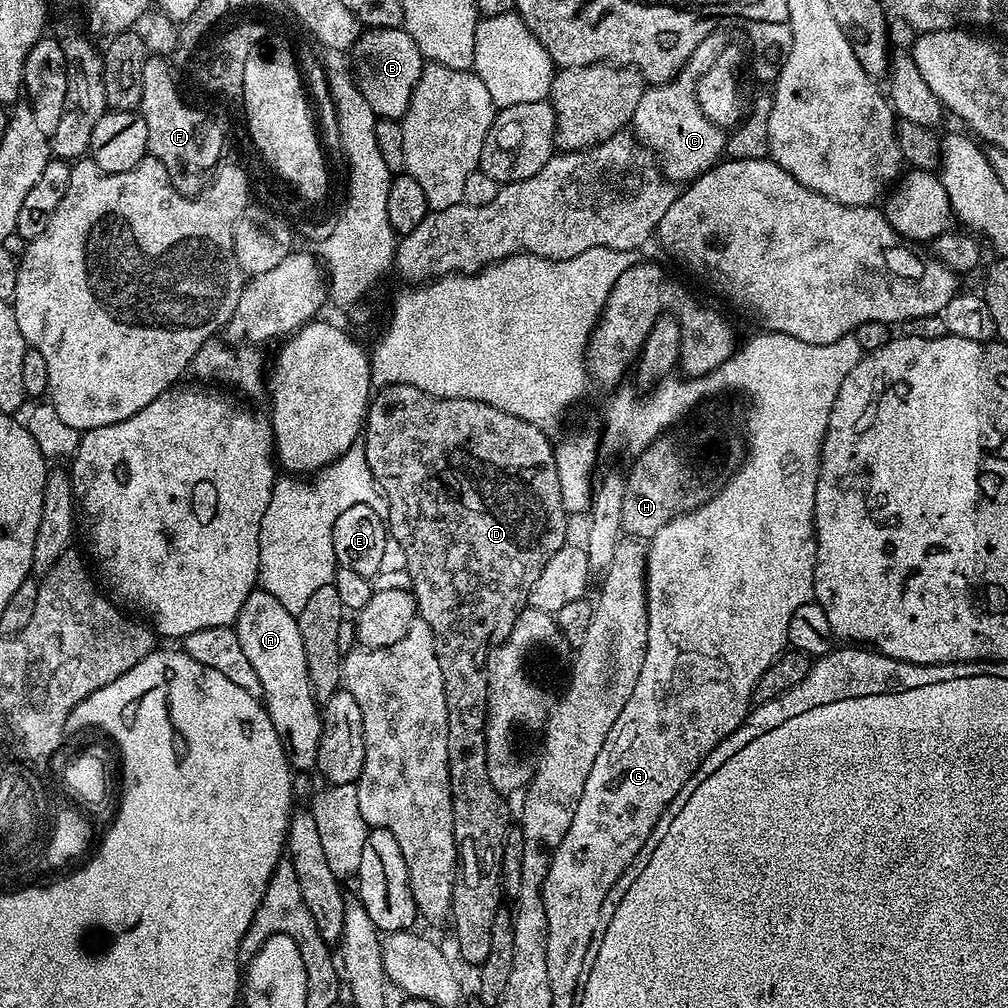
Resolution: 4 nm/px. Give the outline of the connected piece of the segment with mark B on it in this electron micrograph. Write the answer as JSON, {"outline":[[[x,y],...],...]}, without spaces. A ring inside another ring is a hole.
{"outline":[[[403,26],[361,31],[360,37],[350,49],[350,67],[356,87],[366,102],[370,102],[370,110],[374,110],[376,117],[381,120],[403,120],[425,63],[414,38],[410,38]]]}

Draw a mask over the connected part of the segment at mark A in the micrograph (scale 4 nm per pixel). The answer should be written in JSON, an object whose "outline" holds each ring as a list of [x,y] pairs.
{"outline":[[[253,590],[246,602],[242,602],[242,610],[238,610],[234,630],[250,666],[254,666],[254,674],[258,674],[258,682],[262,682],[262,703],[270,722],[274,722],[274,730],[282,742],[288,763],[297,773],[307,768],[315,769],[322,708],[312,691],[306,650],[302,646],[302,634],[298,630],[296,617],[289,614],[274,594]]]}

